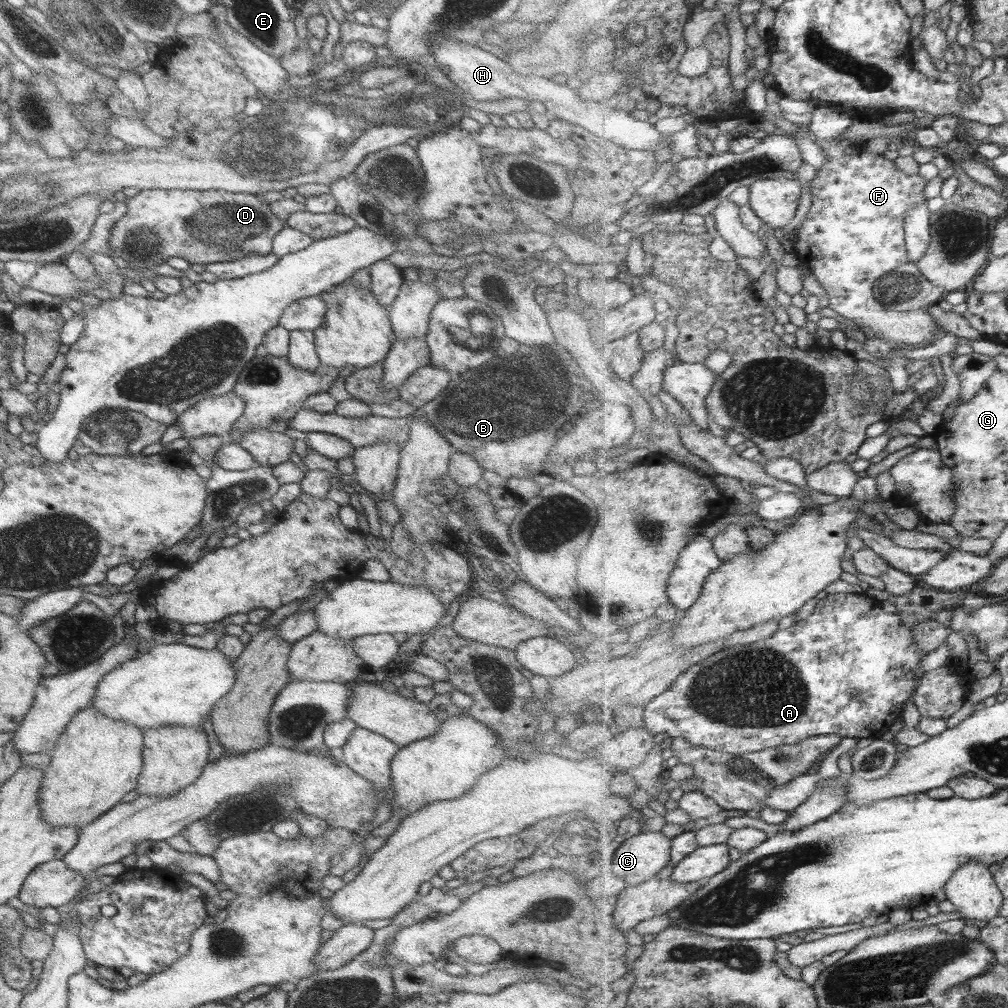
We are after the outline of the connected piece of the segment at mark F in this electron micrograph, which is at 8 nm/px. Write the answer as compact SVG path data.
M818 108L810 122L810 132L824 148L830 161L818 171L818 175L810 182L812 205L801 224L795 239L794 254L800 261L805 262L813 272L813 276L826 292L829 300L828 307L841 317L852 321L865 333L869 340L885 339L897 341L898 344L909 346L927 343L939 329L933 316L926 308L897 314L887 310L876 300L874 282L888 272L897 270L901 265L909 263L910 256L906 247L906 232L904 222L906 212L916 204L925 202L925 186L928 182L916 174L906 174L897 169L895 162L885 160L883 156L869 153L865 145L858 141L835 141L839 134L849 130L853 120L843 111Z

